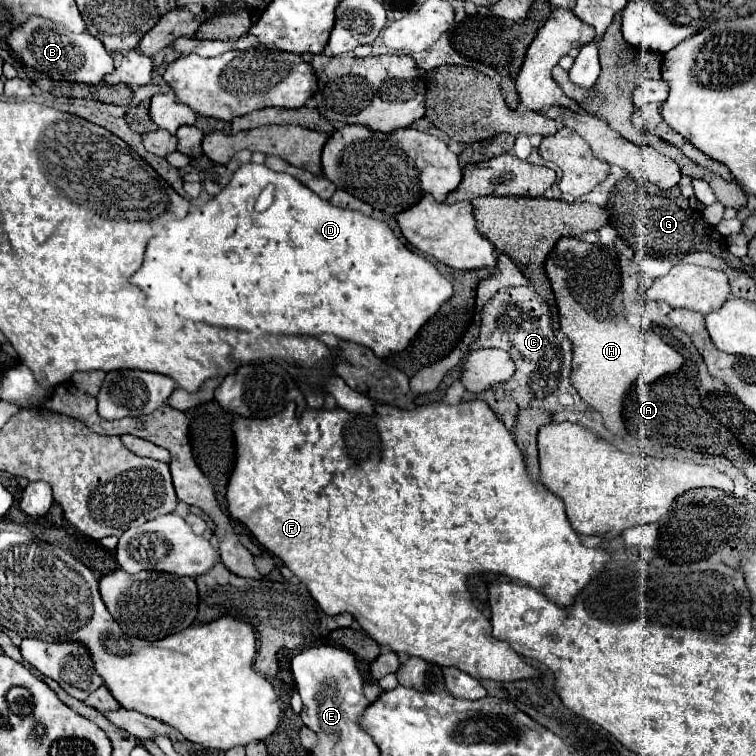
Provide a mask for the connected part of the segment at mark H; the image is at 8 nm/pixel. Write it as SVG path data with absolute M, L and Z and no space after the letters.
M577 237L557 241L545 263L555 301L559 307L561 331L573 341L573 383L581 399L603 415L605 427L625 437L621 417L623 399L637 383L655 383L659 377L677 373L685 359L653 331L631 327L623 315L621 269L617 253L599 243L591 245Z

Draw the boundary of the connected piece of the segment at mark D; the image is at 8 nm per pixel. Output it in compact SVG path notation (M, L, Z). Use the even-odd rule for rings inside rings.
M257 163L241 165L219 195L155 235L147 243L145 261L131 283L183 319L247 333L297 337L331 333L369 347L377 357L403 351L439 307L453 297L451 281L429 259L411 251L385 221L335 207L315 197L295 177ZM267 185L273 185L275 191L265 189Z

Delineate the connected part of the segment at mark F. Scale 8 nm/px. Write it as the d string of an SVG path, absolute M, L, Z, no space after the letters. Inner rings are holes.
M467 401L459 405L437 403L437 405L415 407L411 411L397 409L391 405L377 405L375 411L377 411L377 417L363 415L363 413L359 415L349 413L341 407L333 411L307 409L297 419L295 405L289 405L287 409L283 409L281 415L275 415L263 421L235 417L233 433L237 441L237 461L235 461L235 469L227 485L229 513L237 521L245 523L249 531L257 537L257 541L265 549L269 549L273 555L277 555L299 577L299 581L307 585L311 597L319 603L319 607L327 615L337 615L343 611L351 613L361 625L361 629L371 639L375 639L379 645L387 645L395 653L415 655L415 657L421 657L429 663L437 663L443 667L459 667L461 671L473 677L479 677L479 679L521 681L521 679L537 677L539 669L525 663L525 659L519 657L507 643L491 639L489 619L473 603L469 603L473 601L473 595L467 589L467 579L475 573L501 573L501 575L507 575L511 579L517 579L537 589L547 599L567 609L571 607L575 597L589 585L589 581L597 577L601 571L605 571L605 565L611 559L611 553L603 549L589 549L581 543L579 535L575 535L573 527L569 525L563 501L557 495L553 495L549 489L545 489L541 481L531 479L521 449L517 447L515 439L505 429L505 425L497 419L497 415L487 407L487 403L483 401Z

